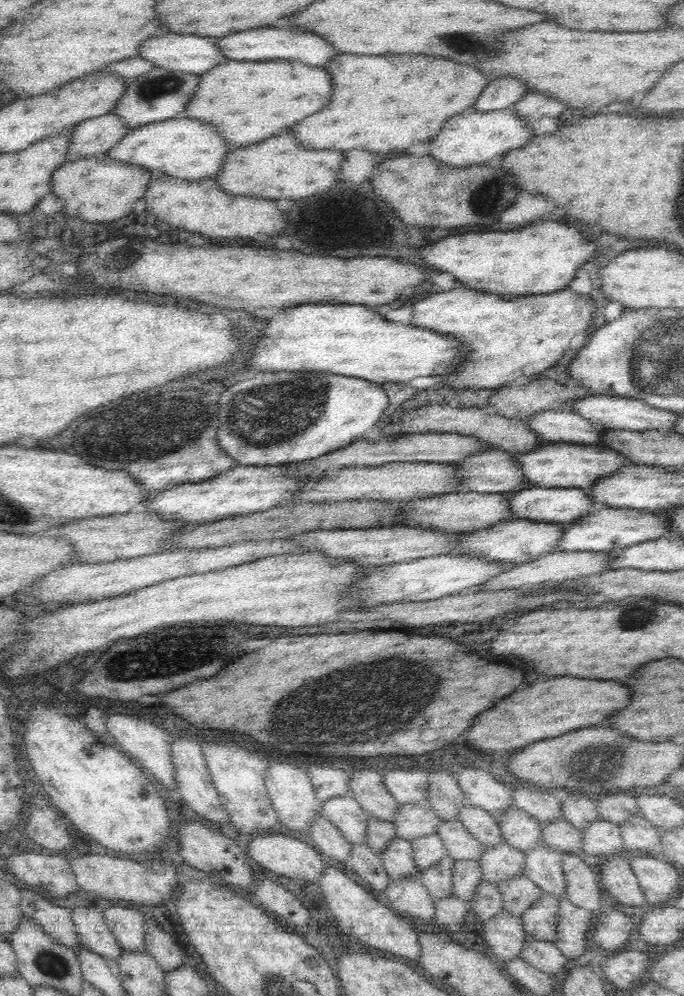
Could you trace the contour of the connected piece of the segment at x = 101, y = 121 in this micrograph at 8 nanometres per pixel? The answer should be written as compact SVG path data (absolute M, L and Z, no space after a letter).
M114 113L80 122L72 127L72 142L66 160L103 156L124 140L130 129L126 121Z

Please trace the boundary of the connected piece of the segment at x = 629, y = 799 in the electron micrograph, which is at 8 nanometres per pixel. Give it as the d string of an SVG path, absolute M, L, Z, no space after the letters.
M625 792L603 794L596 803L600 818L618 826L630 815L638 813L635 797Z

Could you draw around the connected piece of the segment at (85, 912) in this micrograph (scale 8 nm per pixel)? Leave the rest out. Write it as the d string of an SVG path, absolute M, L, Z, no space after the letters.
M85 904L84 906L76 906L74 910L71 910L71 914L72 922L80 944L100 956L110 958L117 962L117 958L120 956L122 949L115 941L114 935L108 931L103 913L100 912L99 908L97 908L97 906L89 908L88 904Z

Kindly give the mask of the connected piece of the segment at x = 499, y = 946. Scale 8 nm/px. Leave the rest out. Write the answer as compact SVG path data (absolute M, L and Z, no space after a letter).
M506 909L501 911L480 926L484 931L484 940L496 958L507 963L514 957L519 957L527 934L521 918L512 915L512 912L507 912Z

